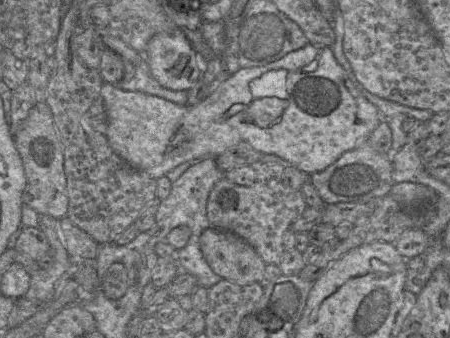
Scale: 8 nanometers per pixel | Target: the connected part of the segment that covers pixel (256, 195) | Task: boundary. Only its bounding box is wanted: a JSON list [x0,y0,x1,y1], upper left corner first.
[207,177,307,266]

